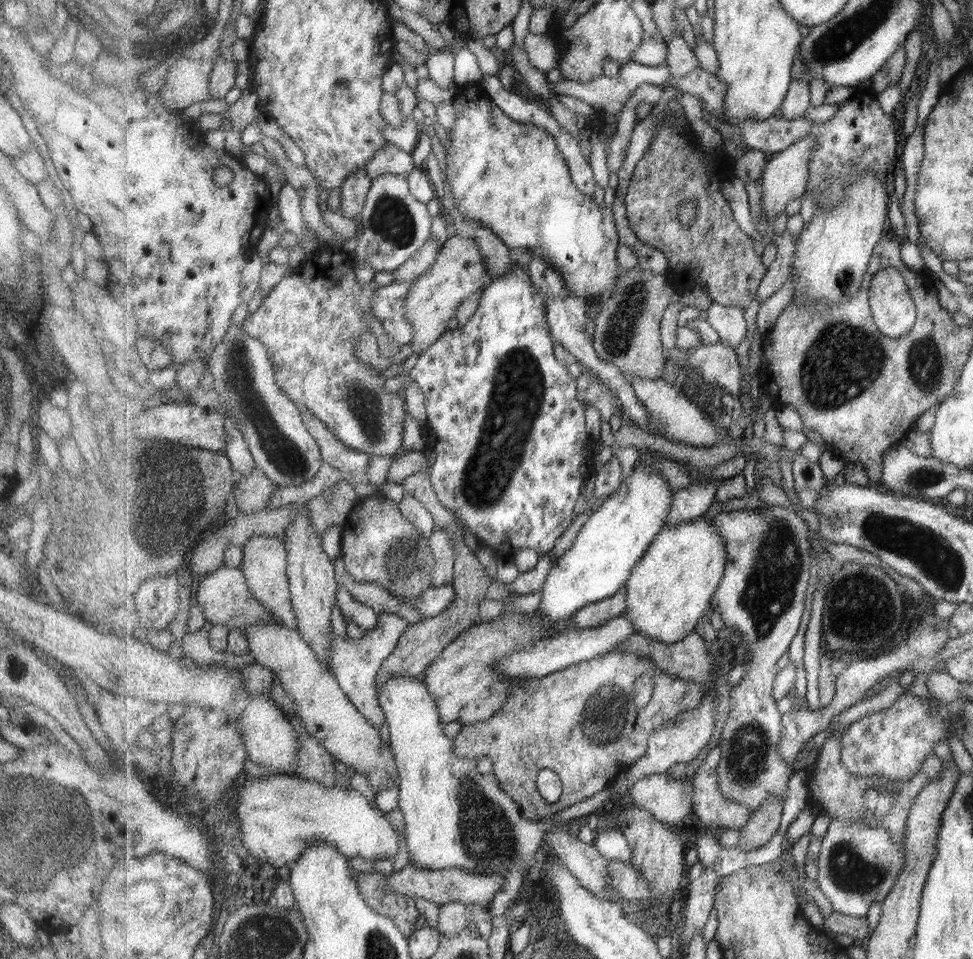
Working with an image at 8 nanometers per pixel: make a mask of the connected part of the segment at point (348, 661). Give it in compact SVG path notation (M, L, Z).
M383 613L380 617L380 625L375 630L367 632L359 639L339 636L333 634L331 637L331 670L335 673L339 685L343 691L350 696L351 702L371 721L378 729L383 726L386 716L378 700L377 675L381 671L383 661L394 654L398 640L403 636L403 632L410 625L409 619L405 619L397 614Z

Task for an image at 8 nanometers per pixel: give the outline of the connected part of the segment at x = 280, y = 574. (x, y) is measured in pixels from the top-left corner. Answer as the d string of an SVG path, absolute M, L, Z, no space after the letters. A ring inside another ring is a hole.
M259 535L253 536L243 544L244 559L241 569L247 577L247 584L251 592L262 602L265 609L281 623L291 629L298 628L298 617L295 615L288 576L288 552L283 537Z

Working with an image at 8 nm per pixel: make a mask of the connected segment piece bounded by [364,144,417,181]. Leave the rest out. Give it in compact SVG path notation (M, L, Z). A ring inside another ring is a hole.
M390 144L387 148L381 148L364 169L374 181L375 178L389 173L407 177L415 168L417 166L411 153L405 153L399 146Z

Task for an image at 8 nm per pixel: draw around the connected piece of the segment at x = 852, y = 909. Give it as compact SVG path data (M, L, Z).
M830 818L825 836L820 839L817 861L818 884L831 900L835 911L854 917L866 917L871 906L885 902L906 868L907 835L896 840L887 828L871 828L864 820L836 820Z

